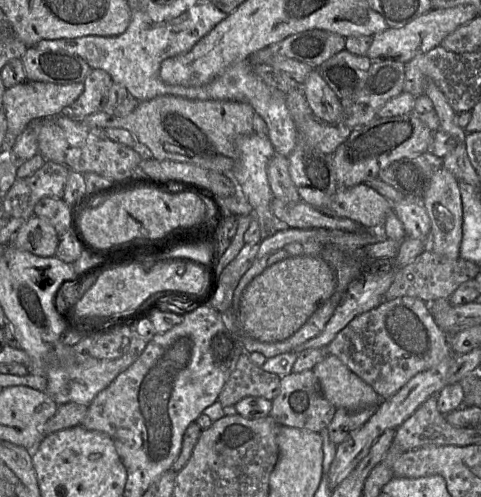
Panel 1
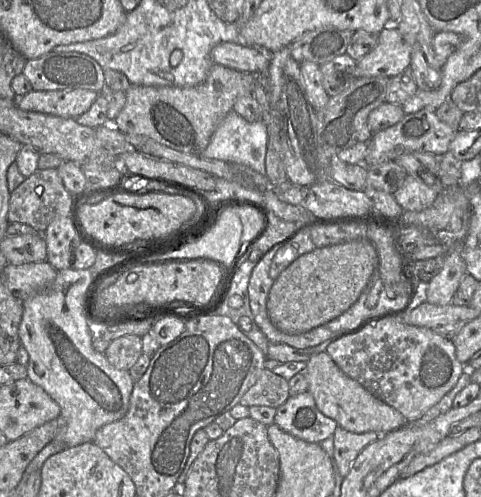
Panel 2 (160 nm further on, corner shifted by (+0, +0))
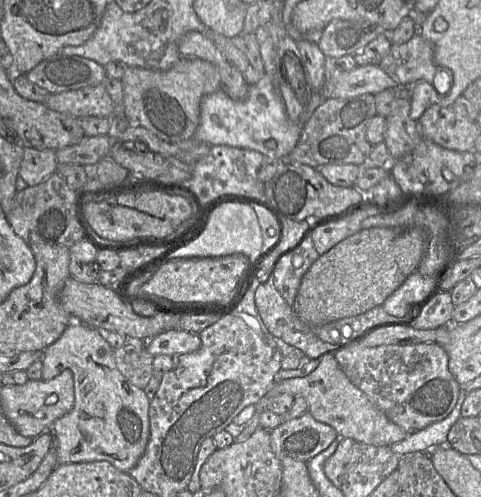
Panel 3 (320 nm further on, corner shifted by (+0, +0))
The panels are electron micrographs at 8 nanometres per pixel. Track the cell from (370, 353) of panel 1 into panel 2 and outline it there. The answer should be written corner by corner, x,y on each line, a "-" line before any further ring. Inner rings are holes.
391,314
367,321
361,331
347,333
333,340
327,346
326,352
347,376
402,413
408,422
414,422
455,386
465,369
456,357
452,340
428,328
404,322
403,314

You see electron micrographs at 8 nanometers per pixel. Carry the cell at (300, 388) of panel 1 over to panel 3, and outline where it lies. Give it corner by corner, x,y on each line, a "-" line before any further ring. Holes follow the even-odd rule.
308,411
300,417
283,420
269,431
272,451
280,461
292,458
308,462
338,437
333,427
315,420

